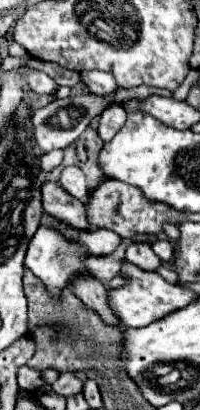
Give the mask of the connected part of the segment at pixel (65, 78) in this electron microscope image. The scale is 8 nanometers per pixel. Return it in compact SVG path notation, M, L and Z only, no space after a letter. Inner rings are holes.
M31 58L31 60L27 62L27 66L29 66L29 68L35 68L35 70L43 70L43 72L49 74L59 86L69 86L69 88L73 88L73 86L77 86L79 80L81 80L81 76L79 76L77 72L65 70L65 68L61 68L59 64L53 64L53 62L41 62L41 60L37 60L37 58Z

